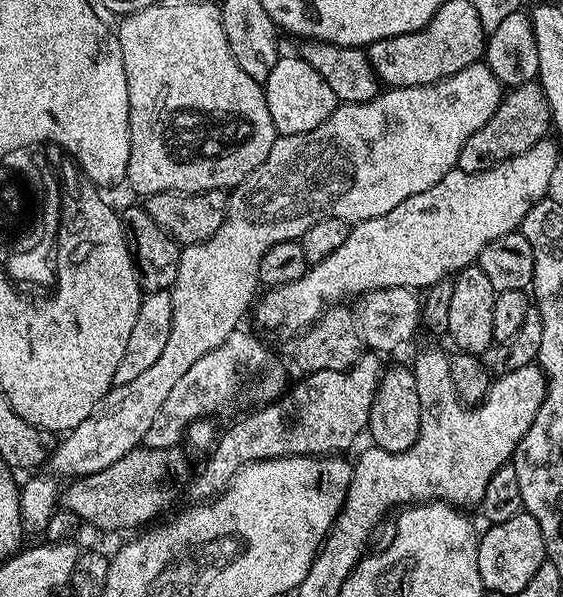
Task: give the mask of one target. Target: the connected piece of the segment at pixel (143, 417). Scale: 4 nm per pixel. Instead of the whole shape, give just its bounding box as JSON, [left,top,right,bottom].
[51,61,502,477]

